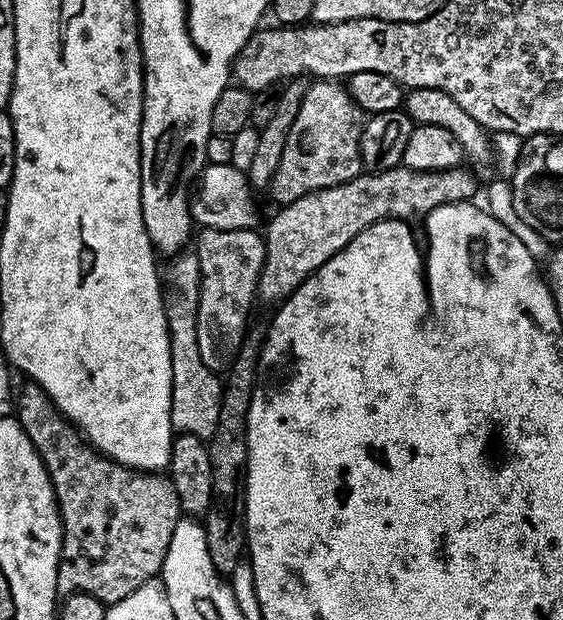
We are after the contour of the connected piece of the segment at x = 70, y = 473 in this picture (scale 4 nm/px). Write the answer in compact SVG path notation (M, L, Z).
M26 384L19 394L17 391L16 417L48 472L62 515L62 551L56 576L59 595L87 594L111 604L131 596L145 581L159 577L172 532L180 521L178 496L169 477L149 470L133 470L95 450L36 385Z

